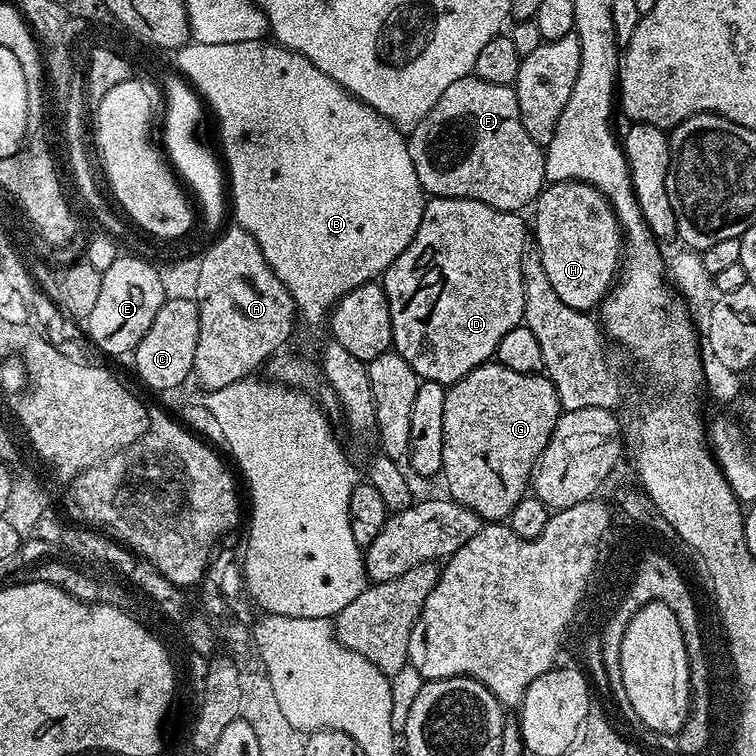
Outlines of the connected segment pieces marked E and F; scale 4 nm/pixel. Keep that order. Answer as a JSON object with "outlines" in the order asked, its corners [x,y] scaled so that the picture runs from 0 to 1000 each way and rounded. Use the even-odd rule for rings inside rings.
{"outlines":[[[[159,336],[151,349],[138,358],[130,401],[124,410],[119,410],[114,425],[116,444],[135,464],[148,471],[173,467],[188,442],[198,437],[198,426],[204,426],[204,415],[209,415],[218,396],[210,358],[180,339]]],[[[627,98],[614,101],[601,114],[590,114],[590,124],[574,135],[574,146],[549,164],[537,184],[548,228],[567,261],[616,262],[643,267],[659,278],[688,280],[722,247],[721,197],[696,175],[679,112],[643,108]]]]}

